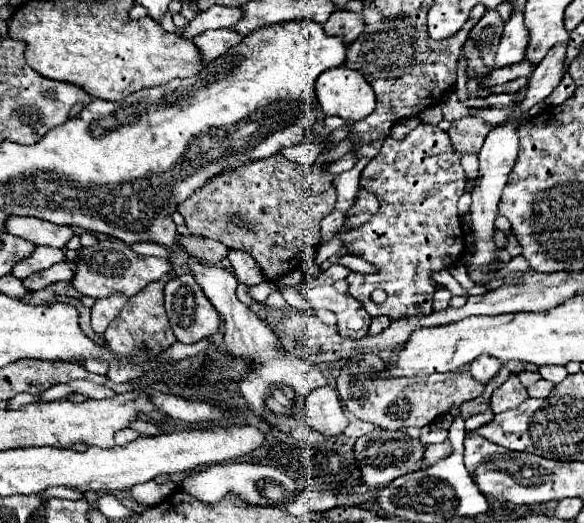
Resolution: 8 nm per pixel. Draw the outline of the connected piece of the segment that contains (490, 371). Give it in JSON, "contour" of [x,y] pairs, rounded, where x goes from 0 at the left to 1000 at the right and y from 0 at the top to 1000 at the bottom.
{"contour":[[[824,677],[820,685],[813,685],[813,692],[803,696],[803,711],[807,711],[807,719],[810,719],[817,730],[837,734],[837,730],[851,719],[851,711],[858,707],[858,700],[861,700],[861,696],[858,696],[851,685],[841,685],[841,681],[834,681],[834,677]]]}

